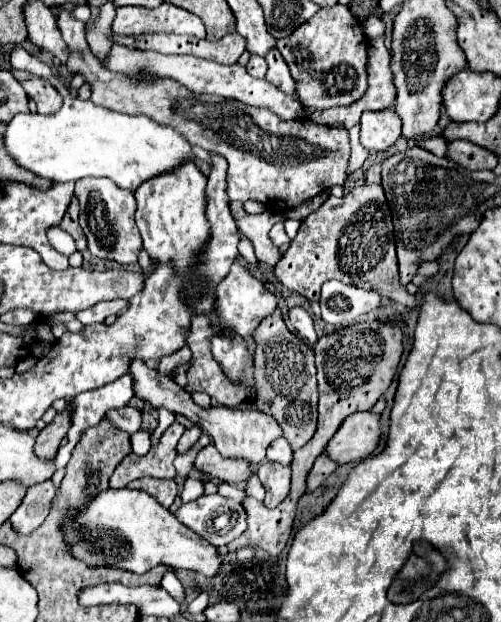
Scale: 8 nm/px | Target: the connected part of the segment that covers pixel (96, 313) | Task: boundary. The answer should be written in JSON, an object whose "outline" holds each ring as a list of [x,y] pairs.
{"outline":[[[113,300],[113,302],[101,302],[101,304],[95,304],[93,308],[87,308],[87,310],[81,310],[75,314],[75,318],[81,322],[81,324],[93,324],[93,322],[103,322],[109,314],[117,314],[123,306],[127,306],[125,300]]]}

